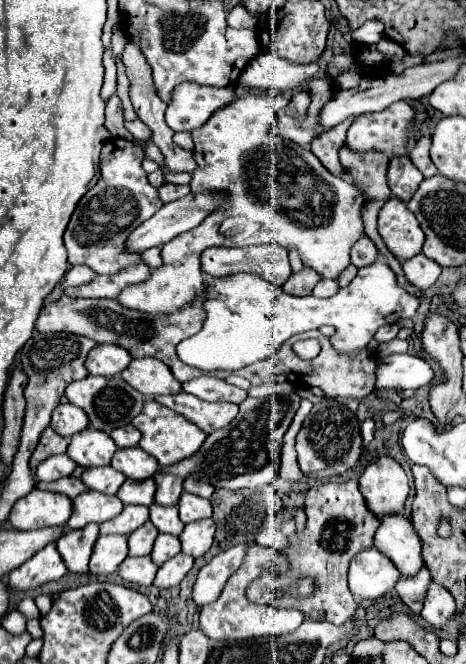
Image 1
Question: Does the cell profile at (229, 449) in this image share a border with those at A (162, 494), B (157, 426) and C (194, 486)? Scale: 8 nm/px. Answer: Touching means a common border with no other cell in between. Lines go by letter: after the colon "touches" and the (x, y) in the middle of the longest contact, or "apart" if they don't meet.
A: touches (172, 474)
B: touches (186, 457)
C: touches (200, 479)

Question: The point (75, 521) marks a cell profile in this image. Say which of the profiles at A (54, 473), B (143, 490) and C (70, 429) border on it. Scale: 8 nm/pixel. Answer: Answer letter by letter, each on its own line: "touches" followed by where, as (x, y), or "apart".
A: apart
B: touches (119, 499)
C: apart

